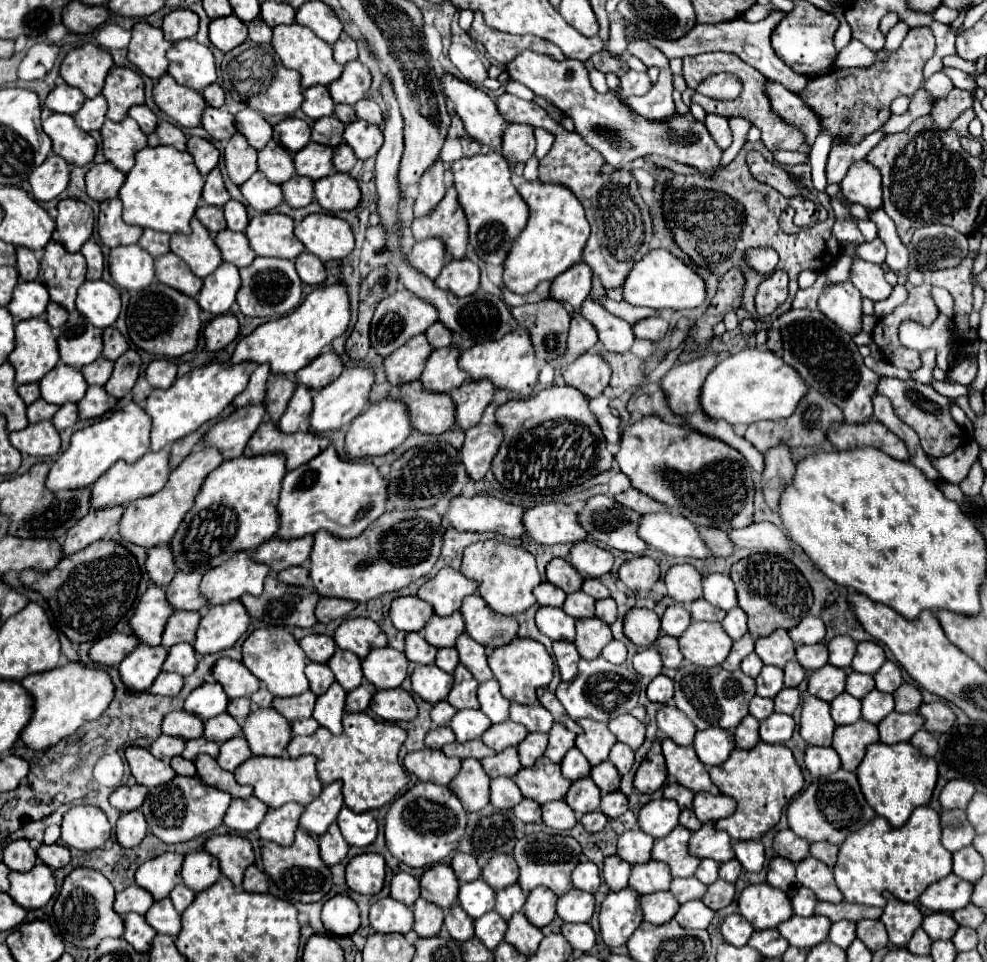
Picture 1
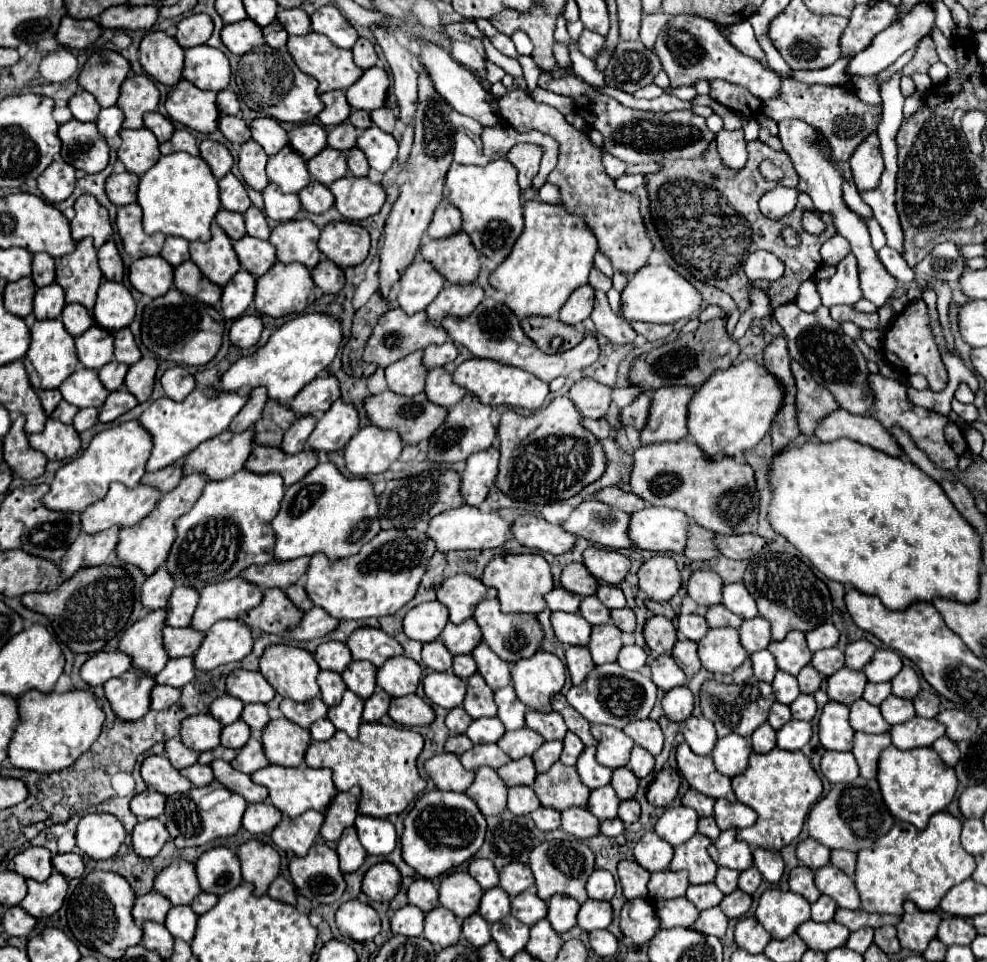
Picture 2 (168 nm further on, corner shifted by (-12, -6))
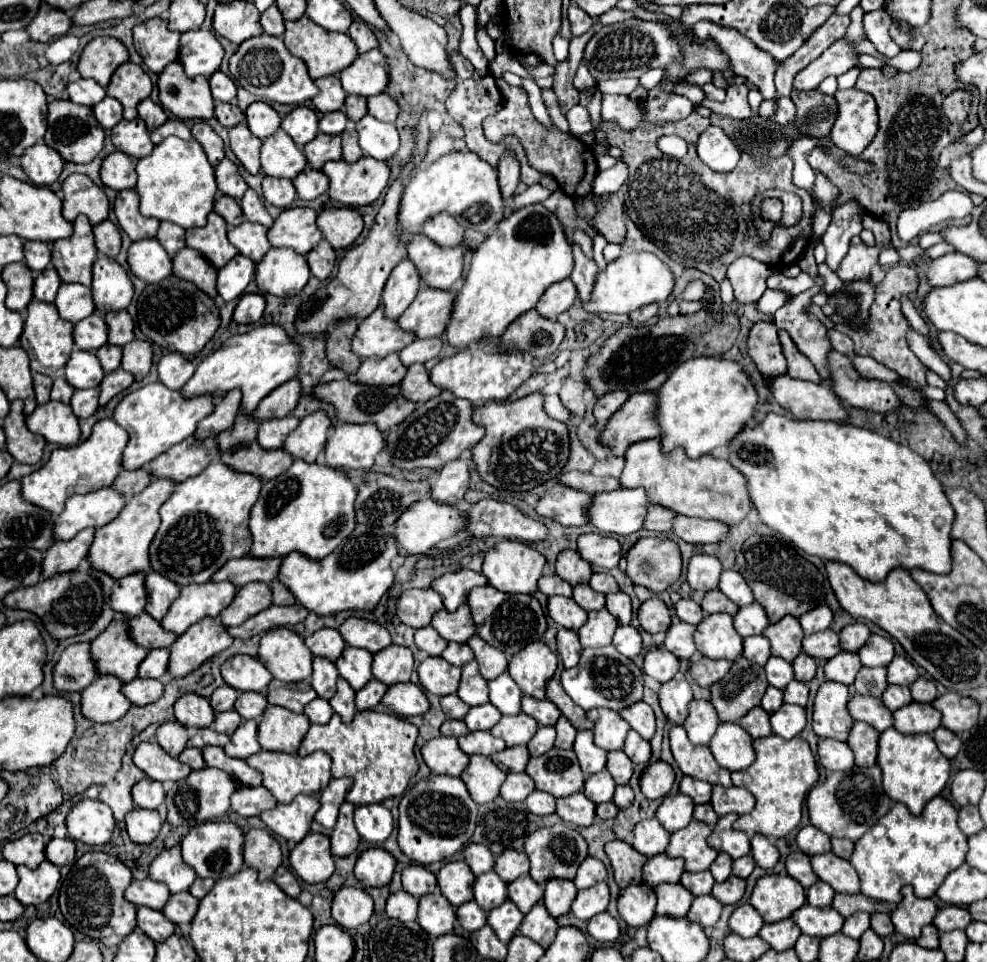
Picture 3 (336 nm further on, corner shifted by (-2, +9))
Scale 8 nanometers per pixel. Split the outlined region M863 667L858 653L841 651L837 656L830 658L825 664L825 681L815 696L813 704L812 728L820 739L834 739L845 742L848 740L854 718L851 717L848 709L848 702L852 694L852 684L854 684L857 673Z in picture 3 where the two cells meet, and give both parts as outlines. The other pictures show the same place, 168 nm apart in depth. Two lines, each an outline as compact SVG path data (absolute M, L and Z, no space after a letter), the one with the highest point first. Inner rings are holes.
M841 651L825 664L825 679L841 682L852 688L857 673L863 667L858 653Z
M826 680L819 686L813 704L812 728L820 739L848 740L854 718L848 709L852 688Z

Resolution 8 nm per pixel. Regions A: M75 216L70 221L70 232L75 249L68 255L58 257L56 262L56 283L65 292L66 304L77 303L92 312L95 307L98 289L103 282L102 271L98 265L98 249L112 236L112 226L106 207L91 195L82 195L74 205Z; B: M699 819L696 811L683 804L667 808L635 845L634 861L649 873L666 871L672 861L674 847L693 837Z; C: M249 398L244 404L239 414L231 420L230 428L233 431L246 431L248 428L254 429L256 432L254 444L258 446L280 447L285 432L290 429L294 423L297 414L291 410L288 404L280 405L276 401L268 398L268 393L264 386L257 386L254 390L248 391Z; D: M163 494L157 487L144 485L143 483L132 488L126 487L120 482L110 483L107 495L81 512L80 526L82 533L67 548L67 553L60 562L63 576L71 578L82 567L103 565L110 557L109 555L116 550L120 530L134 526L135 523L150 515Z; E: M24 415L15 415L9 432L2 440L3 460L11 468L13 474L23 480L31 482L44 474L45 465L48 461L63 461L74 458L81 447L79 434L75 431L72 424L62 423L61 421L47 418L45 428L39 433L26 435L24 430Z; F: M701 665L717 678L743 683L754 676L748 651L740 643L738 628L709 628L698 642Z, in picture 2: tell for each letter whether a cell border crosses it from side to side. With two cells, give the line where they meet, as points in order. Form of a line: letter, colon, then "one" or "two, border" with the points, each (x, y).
A: two, border (75, 243), (84, 237), (90, 236), (92, 244), (97, 250)
B: two, border (652, 827), (653, 831), (673, 848)
C: two, border (268, 398), (262, 408), (262, 414), (254, 423), (253, 428)
D: two, border (121, 528), (118, 525), (114, 525), (99, 533), (82, 532)
E: two, border (28, 436), (28, 443), (48, 460)
F: two, border (749, 658), (746, 658), (728, 675), (723, 677)

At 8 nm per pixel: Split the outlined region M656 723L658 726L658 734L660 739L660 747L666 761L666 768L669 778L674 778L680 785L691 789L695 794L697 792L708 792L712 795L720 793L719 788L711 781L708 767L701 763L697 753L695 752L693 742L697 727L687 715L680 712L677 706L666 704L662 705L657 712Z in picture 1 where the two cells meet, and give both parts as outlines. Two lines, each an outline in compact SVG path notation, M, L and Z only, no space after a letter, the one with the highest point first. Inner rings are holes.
M662 705L657 712L656 723L659 737L669 738L676 745L683 747L693 745L697 727L677 706Z
M669 738L660 739L660 747L666 761L669 778L674 778L680 785L697 792L720 793L711 781L708 767L701 763L693 746L679 746Z

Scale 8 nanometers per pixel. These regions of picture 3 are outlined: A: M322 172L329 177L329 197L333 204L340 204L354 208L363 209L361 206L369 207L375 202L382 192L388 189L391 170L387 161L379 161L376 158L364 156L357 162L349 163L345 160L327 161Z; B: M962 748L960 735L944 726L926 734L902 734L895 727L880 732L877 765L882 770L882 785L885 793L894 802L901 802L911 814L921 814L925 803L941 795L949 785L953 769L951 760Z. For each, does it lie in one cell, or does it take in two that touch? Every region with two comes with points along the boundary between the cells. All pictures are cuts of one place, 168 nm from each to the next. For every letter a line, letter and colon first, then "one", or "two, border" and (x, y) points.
A: one
B: two, border (932, 733), (932, 739), (936, 747), (950, 760)

